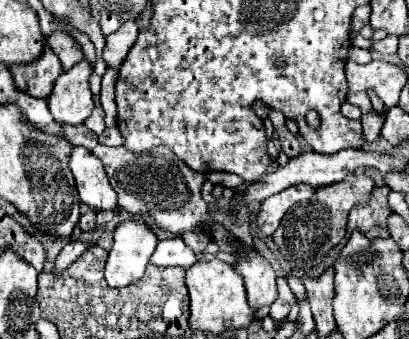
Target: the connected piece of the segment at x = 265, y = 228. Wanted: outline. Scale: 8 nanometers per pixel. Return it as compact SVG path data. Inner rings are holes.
M294 185L294 187L288 187L268 199L264 199L258 219L256 219L260 231L264 235L272 235L278 229L284 213L290 209L290 205L308 201L312 197L312 193L314 193L314 187L310 187L310 185Z

